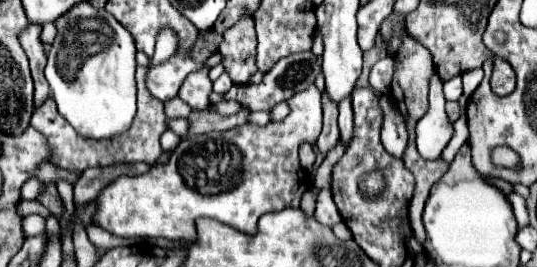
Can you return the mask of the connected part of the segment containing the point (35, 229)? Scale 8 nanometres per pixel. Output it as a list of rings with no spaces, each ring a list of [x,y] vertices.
[[[29,215],[23,219],[23,235],[25,239],[33,237],[33,235],[41,235],[45,231],[45,221],[41,215]]]

